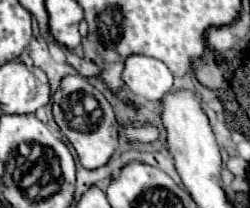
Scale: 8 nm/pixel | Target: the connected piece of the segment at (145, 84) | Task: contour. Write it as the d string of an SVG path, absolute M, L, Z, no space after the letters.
M132 55L126 59L124 75L126 89L146 101L162 101L174 87L174 75L170 69L154 59L144 55Z

